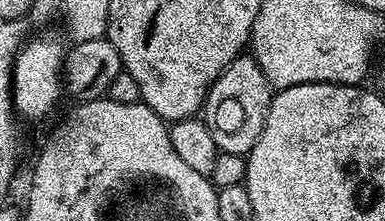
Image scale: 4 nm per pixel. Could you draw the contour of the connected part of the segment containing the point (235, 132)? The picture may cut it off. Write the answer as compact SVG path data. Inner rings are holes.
M251 56L235 58L222 71L209 88L202 107L202 121L208 126L210 136L214 136L217 151L247 155L260 138L273 93L274 87Z

